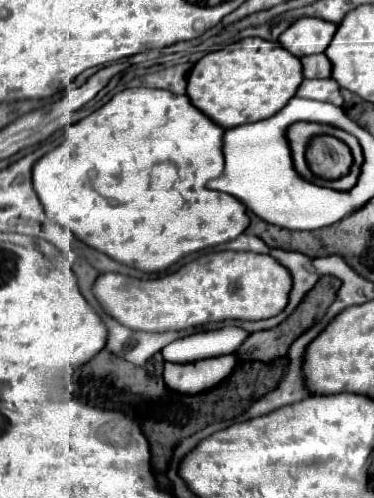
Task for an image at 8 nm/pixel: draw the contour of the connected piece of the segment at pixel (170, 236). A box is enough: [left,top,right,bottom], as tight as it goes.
[33,86,249,272]

